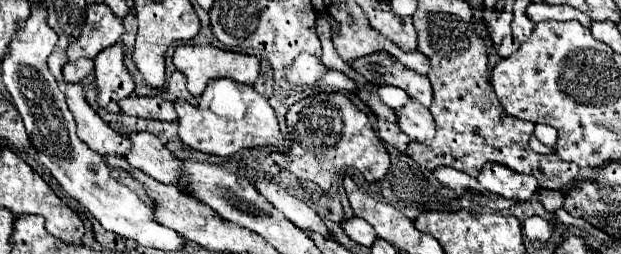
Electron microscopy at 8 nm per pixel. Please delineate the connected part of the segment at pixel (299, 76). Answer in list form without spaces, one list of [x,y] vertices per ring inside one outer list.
[[[303,52],[285,68],[285,78],[293,86],[297,86],[297,84],[309,86],[315,80],[321,80],[327,74],[327,70],[331,70],[331,68],[325,66],[321,59]]]

